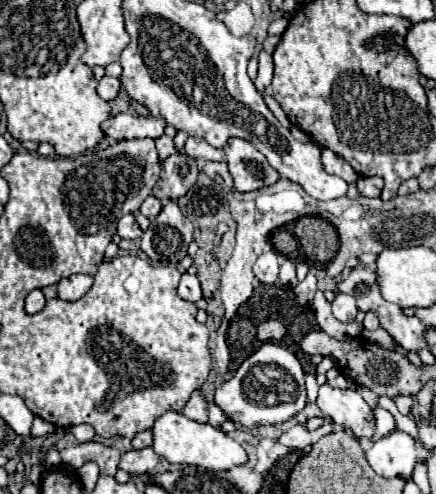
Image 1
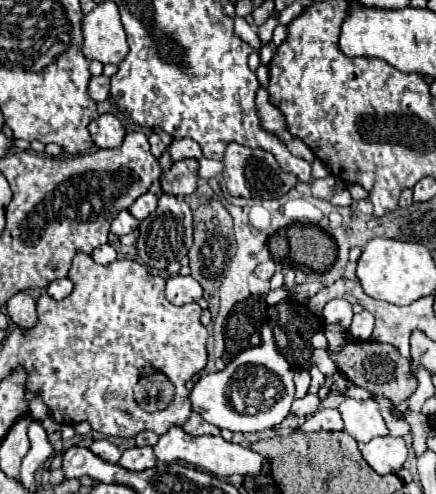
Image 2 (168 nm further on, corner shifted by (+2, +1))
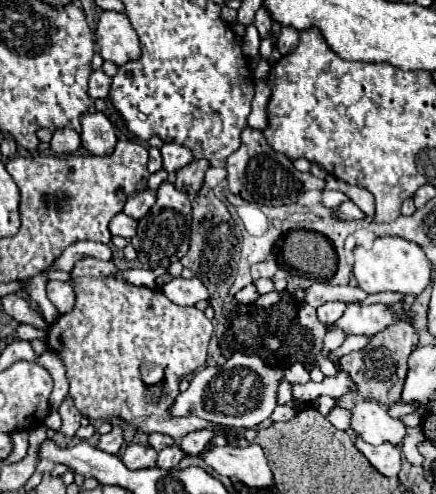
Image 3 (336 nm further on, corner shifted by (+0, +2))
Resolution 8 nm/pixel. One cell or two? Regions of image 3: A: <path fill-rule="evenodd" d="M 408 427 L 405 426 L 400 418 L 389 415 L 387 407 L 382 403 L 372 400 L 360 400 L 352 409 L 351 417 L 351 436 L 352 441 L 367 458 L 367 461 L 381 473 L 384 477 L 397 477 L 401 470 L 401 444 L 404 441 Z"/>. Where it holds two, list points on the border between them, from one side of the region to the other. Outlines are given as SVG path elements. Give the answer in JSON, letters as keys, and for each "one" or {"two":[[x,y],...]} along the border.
{"A":{"two":[[351,433],[355,433],[362,440],[371,444],[380,444],[385,441],[399,446]]}}

